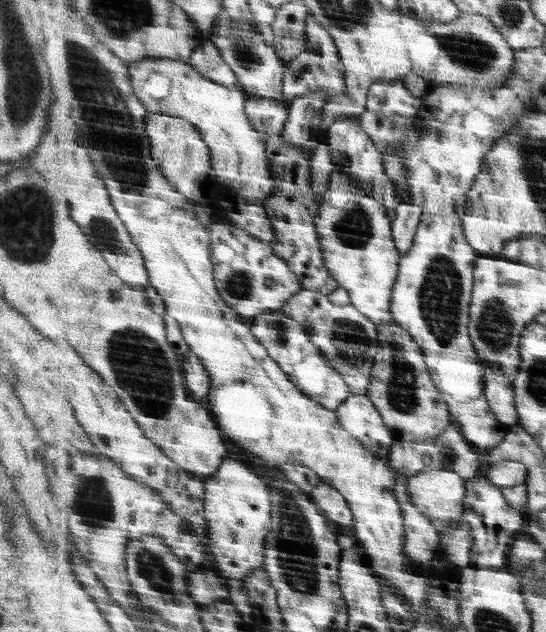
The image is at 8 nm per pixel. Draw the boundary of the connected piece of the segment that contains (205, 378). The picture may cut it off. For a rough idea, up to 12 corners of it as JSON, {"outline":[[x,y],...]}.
{"outline":[[193,350],[182,356],[187,387],[199,402],[211,398],[213,381]]}

